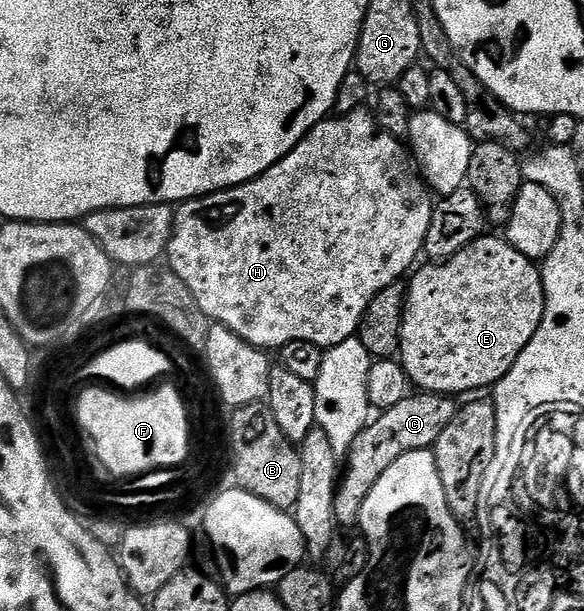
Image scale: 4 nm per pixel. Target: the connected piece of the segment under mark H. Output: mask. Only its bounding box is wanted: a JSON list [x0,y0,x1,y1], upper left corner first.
[165,108,433,352]

